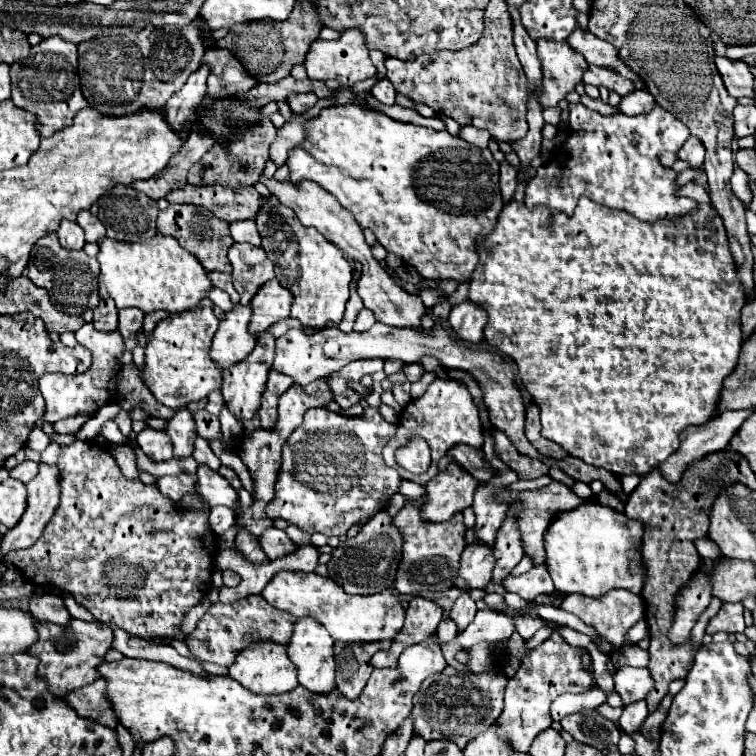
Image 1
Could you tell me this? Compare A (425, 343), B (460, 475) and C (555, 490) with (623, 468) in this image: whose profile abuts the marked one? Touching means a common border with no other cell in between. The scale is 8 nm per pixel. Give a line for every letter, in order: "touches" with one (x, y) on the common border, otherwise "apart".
A: touches (593, 465)
B: apart
C: apart

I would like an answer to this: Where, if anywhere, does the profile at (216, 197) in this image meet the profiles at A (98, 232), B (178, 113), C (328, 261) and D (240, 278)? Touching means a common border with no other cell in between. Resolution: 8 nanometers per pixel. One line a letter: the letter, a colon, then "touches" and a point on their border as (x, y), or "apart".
A: apart
B: apart
C: touches (257, 211)
D: apart

